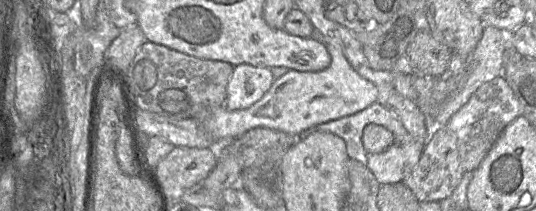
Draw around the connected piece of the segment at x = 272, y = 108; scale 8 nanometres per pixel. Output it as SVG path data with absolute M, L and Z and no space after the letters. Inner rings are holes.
M326 40L324 44L331 56L331 63L326 69L311 72L301 72L289 69L286 74L274 80L270 89L249 108L231 111L226 109L223 105L211 108L203 119L196 120L201 122L209 135L219 143L233 140L257 127L282 131L296 136L298 140L298 136L312 126L352 115L377 102L378 90L376 86L354 70L339 46L327 42Z

